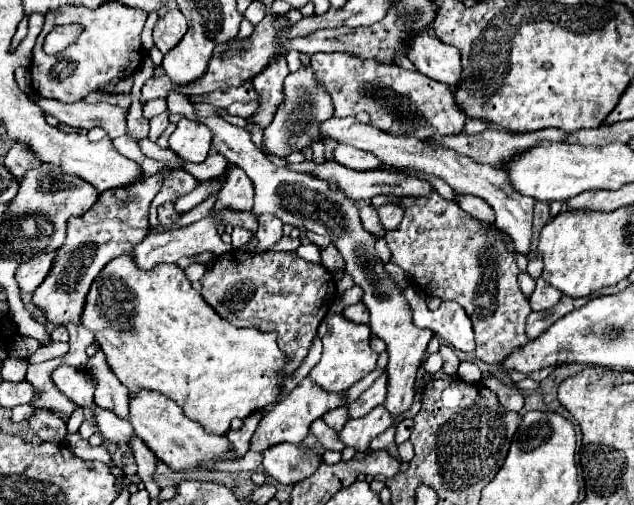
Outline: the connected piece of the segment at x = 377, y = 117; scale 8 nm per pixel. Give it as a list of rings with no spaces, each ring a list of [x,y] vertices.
[[[344,52],[314,54],[310,66],[330,92],[336,116],[354,116],[364,110],[370,114],[370,124],[394,136],[414,134],[418,138],[430,138],[436,134],[460,134],[464,130],[466,116],[456,104],[454,90],[420,72],[408,72],[396,64],[384,66],[374,64],[374,60],[358,60]]]

